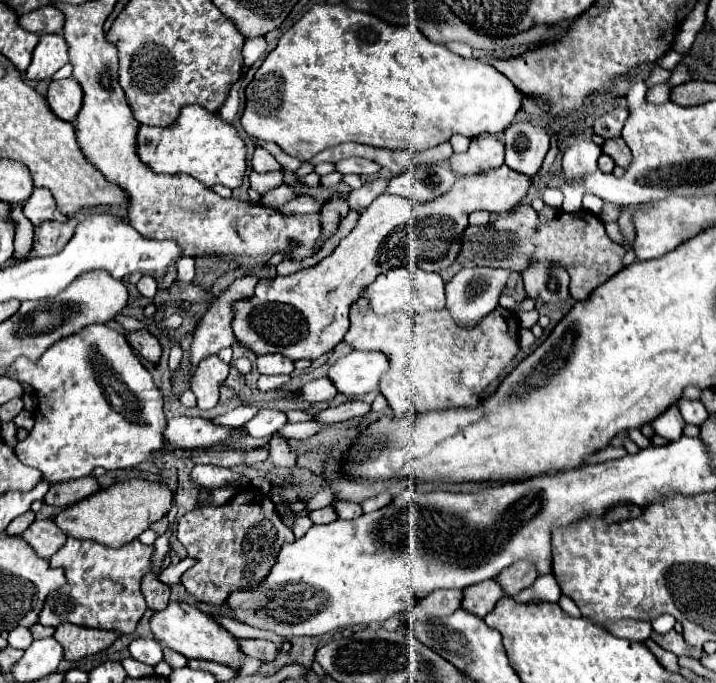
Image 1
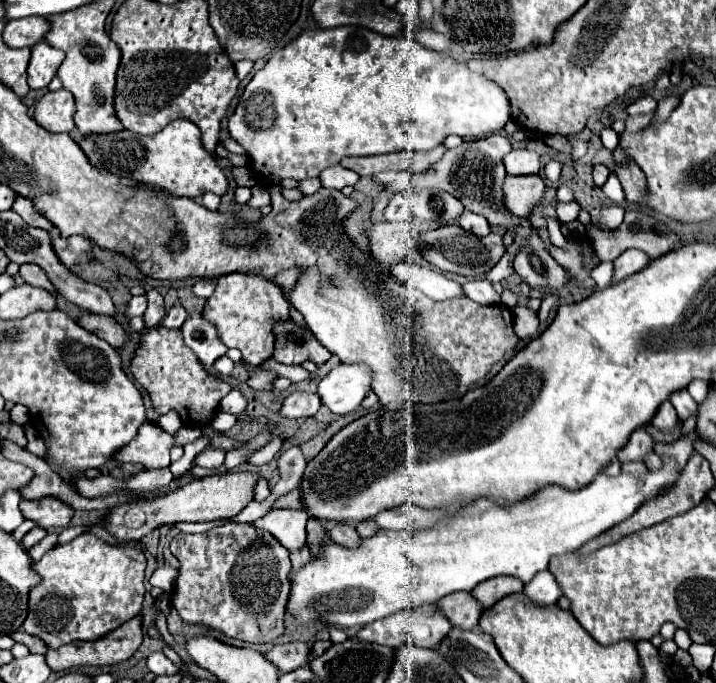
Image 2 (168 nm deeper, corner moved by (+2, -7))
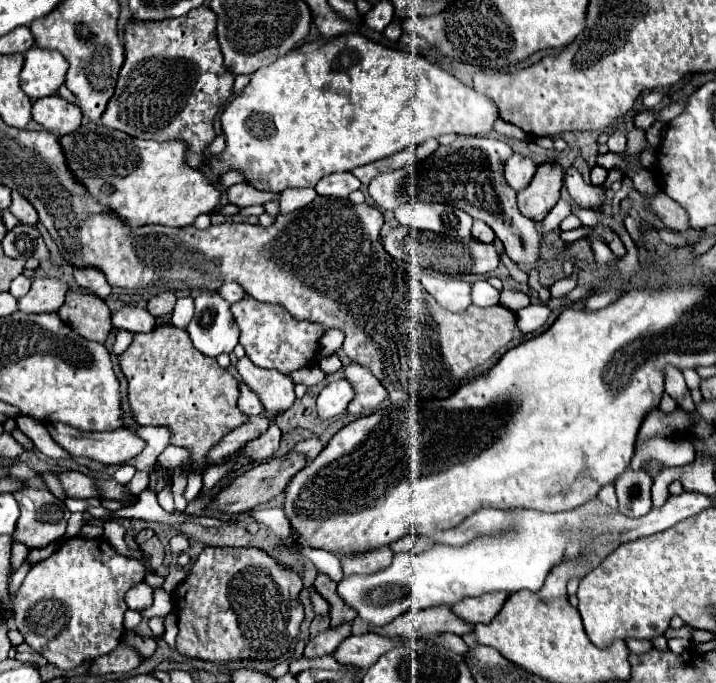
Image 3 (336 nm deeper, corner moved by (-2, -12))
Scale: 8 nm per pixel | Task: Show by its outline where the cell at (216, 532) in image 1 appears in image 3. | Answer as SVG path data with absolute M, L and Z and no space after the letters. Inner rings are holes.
M206 546L192 564L186 580L172 592L172 604L178 620L178 652L204 660L234 660L234 658L260 658L282 660L298 636L300 622L304 618L302 602L298 598L302 590L302 576L280 564L268 552L260 548L230 548L230 546Z

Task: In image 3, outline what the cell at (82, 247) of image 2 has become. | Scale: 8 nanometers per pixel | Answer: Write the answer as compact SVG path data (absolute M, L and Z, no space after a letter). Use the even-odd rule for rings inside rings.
M74 268L74 280L78 286L96 292L104 300L110 294L110 284L106 282L104 272L98 268Z

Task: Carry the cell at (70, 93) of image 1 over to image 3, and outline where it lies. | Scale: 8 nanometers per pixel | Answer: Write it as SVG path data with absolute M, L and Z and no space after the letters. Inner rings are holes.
M52 94L50 98L40 98L34 102L32 120L44 126L48 132L64 136L78 130L82 112L76 104L60 98L58 94Z

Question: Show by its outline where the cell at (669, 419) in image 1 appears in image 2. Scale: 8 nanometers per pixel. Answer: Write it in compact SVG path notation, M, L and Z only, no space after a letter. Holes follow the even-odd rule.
M664 401L658 407L658 411L656 411L656 415L654 415L654 419L650 423L654 427L658 427L660 431L672 431L676 427L676 423L678 423L678 415L676 415L672 403L670 401Z

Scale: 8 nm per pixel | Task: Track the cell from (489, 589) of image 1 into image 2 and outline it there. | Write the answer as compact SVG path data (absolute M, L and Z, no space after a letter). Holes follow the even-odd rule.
M466 591L438 599L436 607L442 615L446 615L452 627L460 627L460 629L476 629L478 619L482 615L482 605L476 599L472 599L472 595Z

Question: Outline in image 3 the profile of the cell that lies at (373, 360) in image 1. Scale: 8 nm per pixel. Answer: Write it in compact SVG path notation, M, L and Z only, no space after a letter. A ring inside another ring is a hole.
M346 378L330 382L328 386L322 388L318 396L318 416L320 418L338 416L346 412L352 400L354 400L354 386Z

